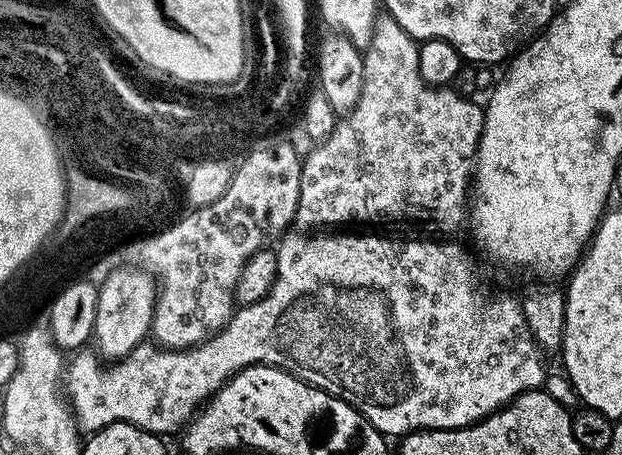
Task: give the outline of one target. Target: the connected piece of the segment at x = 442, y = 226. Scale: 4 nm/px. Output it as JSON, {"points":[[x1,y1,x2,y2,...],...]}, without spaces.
{"points":[[380,16,376,19,376,27,372,30,372,41,368,43,366,49,363,51,364,58,364,82,361,84,361,96,357,101,355,108,347,114,343,115,335,123,333,131,330,132,328,138,324,141,317,141,311,152,300,163,300,191,298,192,298,208,296,209,296,215,294,220,288,225,288,229,284,231,282,237,279,239,278,245,275,247,276,251,276,272,272,280,272,286,268,290,267,298,259,298,254,304,249,306,240,306,239,309,233,313,232,318,224,325,218,335,218,340,209,340,207,342,201,342,198,346,191,346,188,350,165,350,155,344,141,344,133,348,127,356,122,359,113,361,109,370,103,370,101,359,97,357,95,353,80,352,75,355,76,358,67,363,66,373,62,379,63,385,66,387,66,398,72,407,72,413,76,420,76,425,81,431,95,432,106,428,110,424,115,422,129,422,134,424,138,428,143,430,149,430,151,434,157,436,165,436,164,434,172,434,179,431,181,428,188,425,193,414,228,381,232,375,237,374,240,370,246,369,248,366,280,366,286,372,290,372,296,378,300,378,306,384,310,384,314,388,319,390,325,390,328,394,333,394,335,398,342,399,346,404,350,404,357,410,362,416,366,416,366,420,370,420,370,424,374,424,374,428,378,428,380,433,385,436,403,436,405,434,413,434,416,430,453,430,454,428,462,428,463,426,469,426,472,422,480,422,487,414,493,414,495,410,501,410,503,406,507,406,513,398,517,398,522,392,527,390,539,390,545,385,544,383,544,358,539,344,534,340,534,336,530,332,528,327,528,321,524,315,524,307,521,299,516,298,512,294,487,294,486,291,480,287,480,278,476,275,476,262,468,255,468,250,459,242,456,237,460,234,460,229,465,229,466,226,466,211,470,206,470,179,474,173,474,159,476,157,476,149,480,143,480,137,482,136,482,128,484,127,484,111,478,104,472,102,471,97,455,94,452,88,437,88,432,85,428,85,424,82,422,76,419,74,419,50,420,47,416,39,408,35,394,19,387,16]]}

